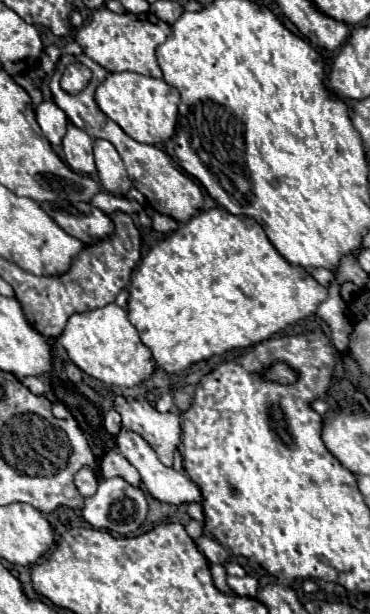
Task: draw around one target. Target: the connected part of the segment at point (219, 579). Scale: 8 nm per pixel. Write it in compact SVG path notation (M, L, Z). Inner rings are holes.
M216 564L216 566L210 566L210 572L212 572L212 580L214 580L214 586L220 590L220 592L224 592L224 594L230 594L230 596L234 596L236 592L226 584L226 570L224 570L224 566L220 566L220 564Z

